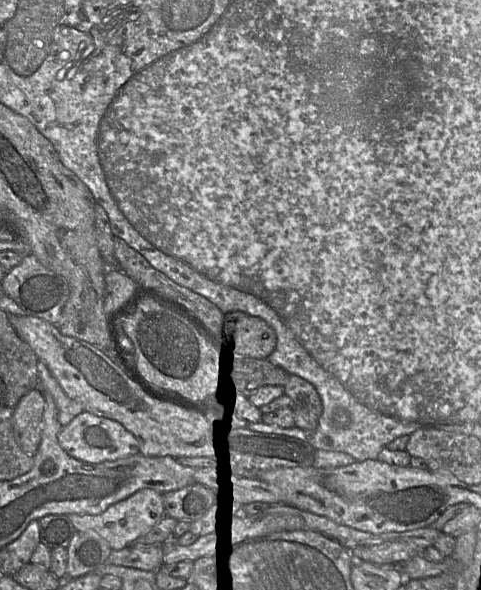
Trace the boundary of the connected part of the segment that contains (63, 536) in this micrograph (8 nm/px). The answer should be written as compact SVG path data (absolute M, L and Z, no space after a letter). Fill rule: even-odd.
M47 515L39 520L40 542L49 549L58 547L68 548L74 534L75 527L68 515Z

